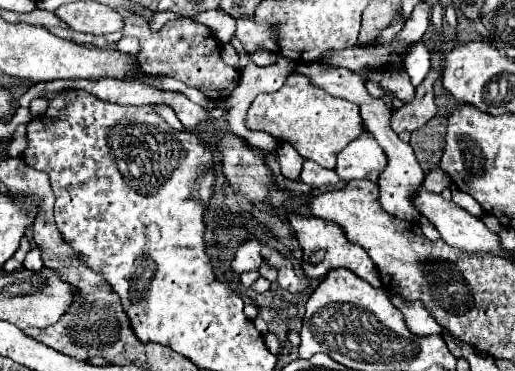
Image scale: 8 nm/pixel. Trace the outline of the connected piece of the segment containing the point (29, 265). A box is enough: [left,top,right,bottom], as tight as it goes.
[23,251,43,271]

